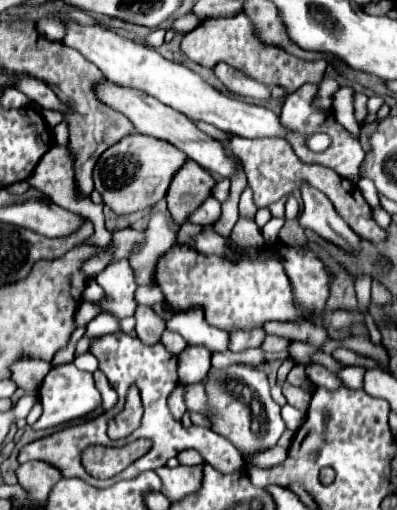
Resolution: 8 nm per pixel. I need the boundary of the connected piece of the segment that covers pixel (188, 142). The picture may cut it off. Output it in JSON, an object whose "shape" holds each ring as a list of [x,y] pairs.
{"shape":[[[106,77],[94,81],[92,87],[94,87],[94,93],[96,93],[96,99],[100,103],[108,105],[110,109],[120,111],[122,115],[126,115],[132,121],[132,125],[136,127],[138,133],[150,135],[150,137],[156,137],[156,139],[164,139],[164,141],[172,143],[176,149],[184,151],[190,159],[194,159],[200,167],[204,167],[210,173],[218,173],[220,177],[230,179],[232,173],[236,171],[236,165],[226,157],[226,153],[222,149],[222,143],[212,139],[212,137],[208,137],[206,133],[202,133],[196,127],[196,123],[192,123],[186,115],[174,111],[172,107],[160,103],[158,99],[150,97],[144,91],[138,91],[138,89],[132,89],[132,87],[122,87],[118,83],[114,83],[114,81],[108,81]]]}

